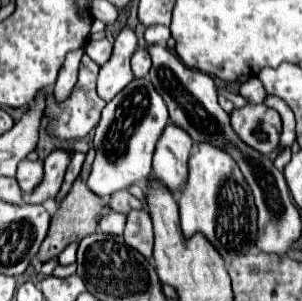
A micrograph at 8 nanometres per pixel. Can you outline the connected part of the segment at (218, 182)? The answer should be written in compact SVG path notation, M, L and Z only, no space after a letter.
M202 144L192 152L190 174L178 196L178 206L184 238L194 236L196 232L204 234L226 262L256 250L256 204L250 194L250 186L242 178L242 172L232 158L228 158L222 150Z

